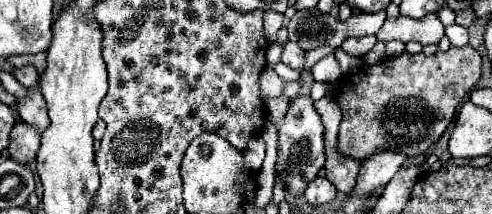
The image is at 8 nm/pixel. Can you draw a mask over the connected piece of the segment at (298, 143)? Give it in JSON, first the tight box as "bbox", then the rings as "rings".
{"bbox":[278,96,324,194],"rings":[[[300,96],[290,100],[288,114],[284,116],[278,130],[278,172],[284,180],[284,188],[292,194],[302,194],[310,180],[318,176],[324,168],[324,142],[322,142],[322,120],[314,110],[310,96]]]}

